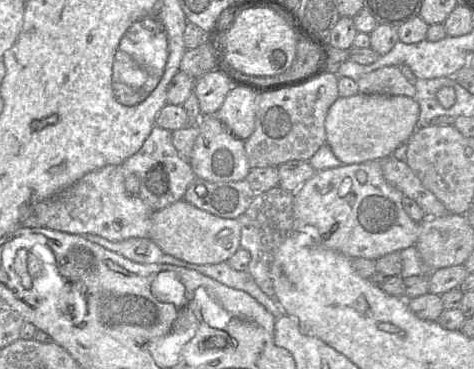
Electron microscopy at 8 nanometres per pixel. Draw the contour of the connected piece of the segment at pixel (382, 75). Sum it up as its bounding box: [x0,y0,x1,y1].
[356,66,416,97]

